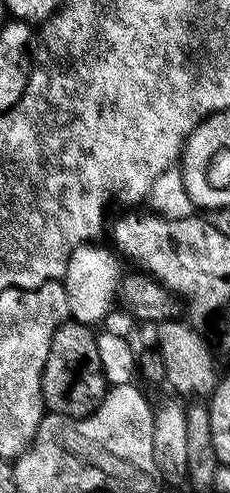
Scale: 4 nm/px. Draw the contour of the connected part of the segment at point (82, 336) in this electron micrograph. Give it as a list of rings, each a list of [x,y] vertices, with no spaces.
[[[68,320],[52,336],[50,351],[42,369],[42,404],[51,414],[83,418],[97,408],[106,395],[108,383],[96,352],[96,334],[91,327]]]

